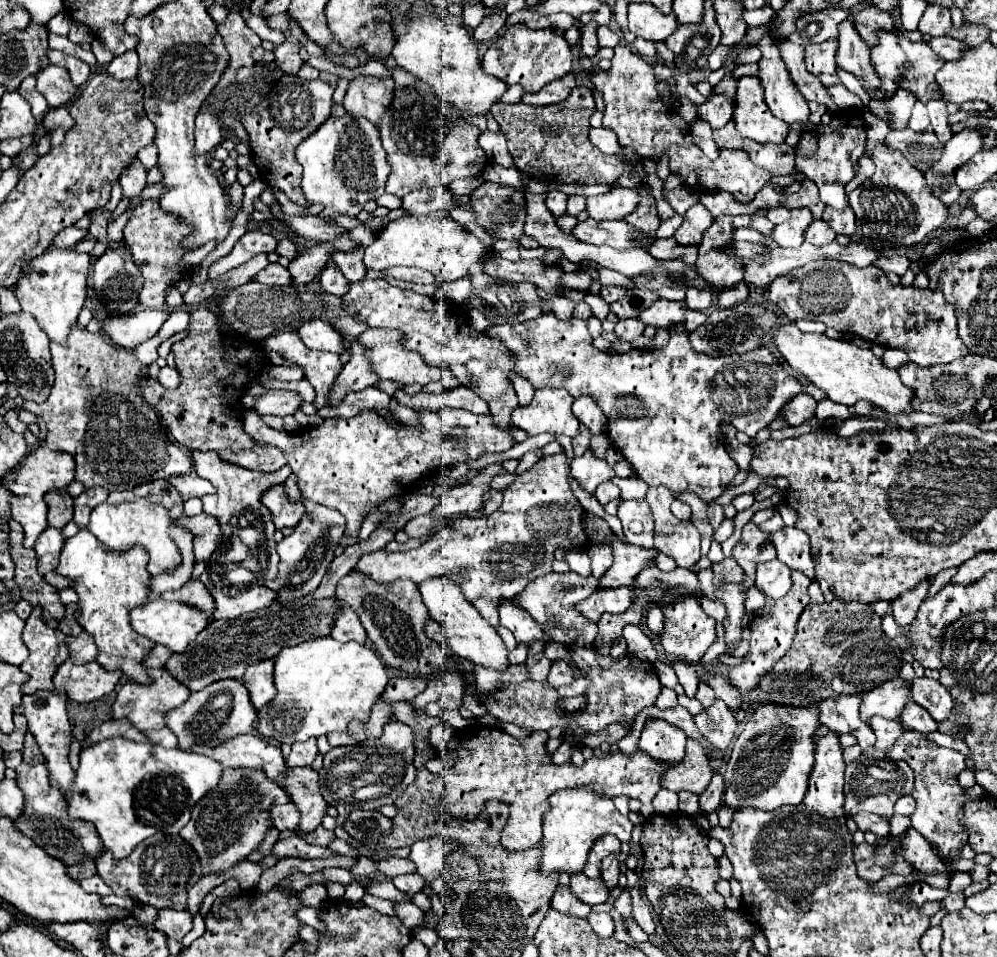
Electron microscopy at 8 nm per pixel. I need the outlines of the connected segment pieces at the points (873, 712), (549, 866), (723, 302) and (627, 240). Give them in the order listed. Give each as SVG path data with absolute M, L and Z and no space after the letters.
M901 678L885 682L875 690L869 690L867 694L859 694L859 696L863 696L863 706L861 706L863 722L869 722L869 718L873 716L895 720L899 718L903 706L911 700L909 684L903 682Z
M571 788L571 790L557 790L549 798L549 810L543 818L543 838L541 846L541 862L539 872L543 876L561 874L561 872L581 872L587 860L587 852L595 838L603 834L615 834L621 842L631 840L631 826L633 822L627 816L621 816L611 798L595 794L585 788Z
M737 282L737 284L733 284L731 288L727 288L719 294L717 306L719 308L729 308L729 306L735 306L735 304L747 300L747 298L749 298L749 286L745 282Z
M587 218L585 222L579 222L573 230L573 236L581 242L595 244L595 246L607 244L607 246L617 248L617 250L639 246L645 252L649 252L651 242L655 240L655 238L647 238L647 234L637 234L637 240L635 240L635 230L631 230L631 226L627 226L625 220L597 222L593 218Z

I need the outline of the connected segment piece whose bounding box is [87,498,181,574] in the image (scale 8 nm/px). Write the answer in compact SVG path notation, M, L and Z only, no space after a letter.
M137 498L135 502L109 504L101 502L93 508L89 530L111 550L127 550L135 544L141 544L149 552L149 574L159 574L167 568L175 568L181 562L181 554L175 546L175 540L169 536L171 518L167 508L159 506L159 502L151 502L149 498Z

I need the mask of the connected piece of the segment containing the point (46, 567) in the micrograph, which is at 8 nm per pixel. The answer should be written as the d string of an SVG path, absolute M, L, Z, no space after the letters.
M47 528L35 542L35 552L37 552L37 570L39 574L47 574L57 568L59 564L59 554L65 538L59 528Z

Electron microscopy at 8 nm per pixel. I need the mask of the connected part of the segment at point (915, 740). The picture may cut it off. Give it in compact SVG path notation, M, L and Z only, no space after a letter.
M905 732L893 746L893 750L887 752L889 756L897 760L905 760L913 774L915 774L915 788L911 796L917 802L917 808L911 816L911 826L921 832L921 836L935 846L937 856L943 862L957 862L961 860L961 848L967 844L967 830L963 824L963 806L975 796L969 796L965 788L959 784L959 772L965 770L965 756L957 750L941 748L925 740L919 732Z

